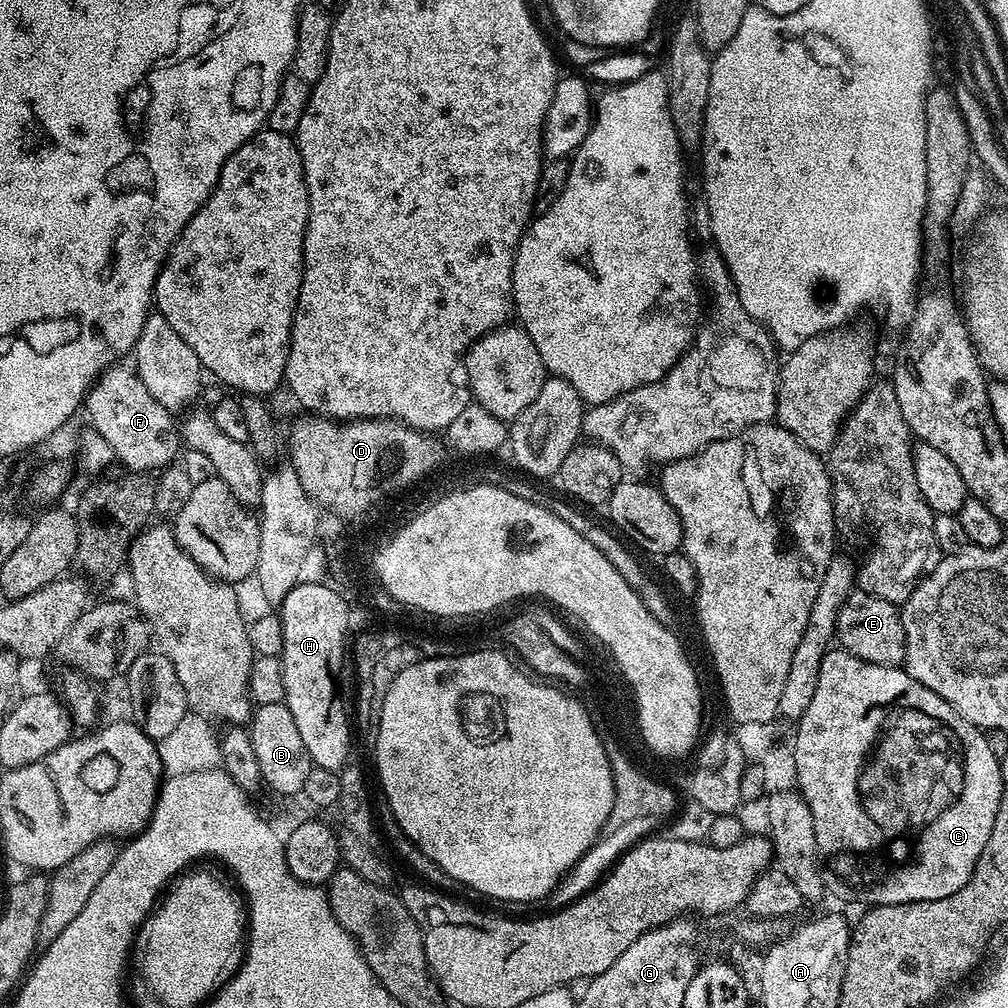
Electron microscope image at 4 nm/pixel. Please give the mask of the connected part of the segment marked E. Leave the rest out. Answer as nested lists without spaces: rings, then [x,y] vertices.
[[[853,590],[838,610],[835,639],[839,647],[850,655],[871,664],[895,668],[904,662],[904,627],[900,621],[900,608],[882,598]]]

